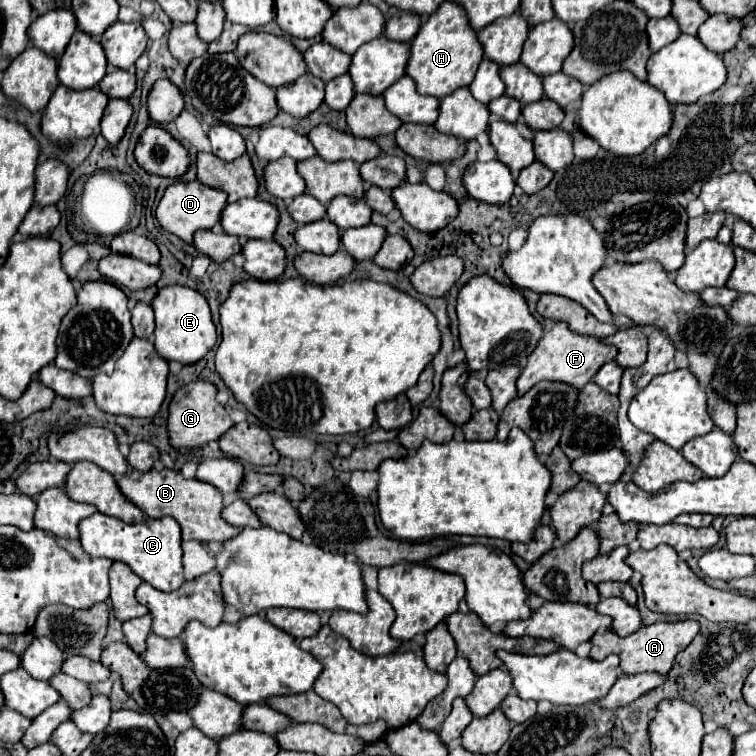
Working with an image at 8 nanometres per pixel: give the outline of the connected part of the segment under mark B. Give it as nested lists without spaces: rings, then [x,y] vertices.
[[[154,468],[148,472],[132,470],[126,478],[118,480],[120,492],[136,504],[148,518],[162,518],[162,516],[172,516],[182,528],[182,538],[184,540],[198,540],[198,542],[210,542],[210,540],[230,540],[238,534],[234,526],[222,520],[220,512],[224,508],[222,504],[222,494],[212,488],[210,484],[204,484],[200,480],[186,480],[180,472],[176,470],[160,470],[156,472]]]

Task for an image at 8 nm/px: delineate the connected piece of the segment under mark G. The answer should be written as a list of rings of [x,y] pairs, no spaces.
[[[190,382],[176,390],[172,402],[170,402],[170,414],[168,414],[168,440],[170,446],[180,448],[200,448],[212,440],[218,440],[220,434],[228,432],[234,422],[228,416],[228,410],[222,404],[216,404],[214,400],[216,388],[210,382]]]

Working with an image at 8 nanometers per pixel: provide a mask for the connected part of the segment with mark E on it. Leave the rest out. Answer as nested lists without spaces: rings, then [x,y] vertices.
[[[166,286],[152,300],[152,308],[156,314],[154,346],[156,352],[166,360],[176,360],[180,364],[194,364],[214,346],[216,326],[212,322],[208,302],[198,290],[186,286]]]

